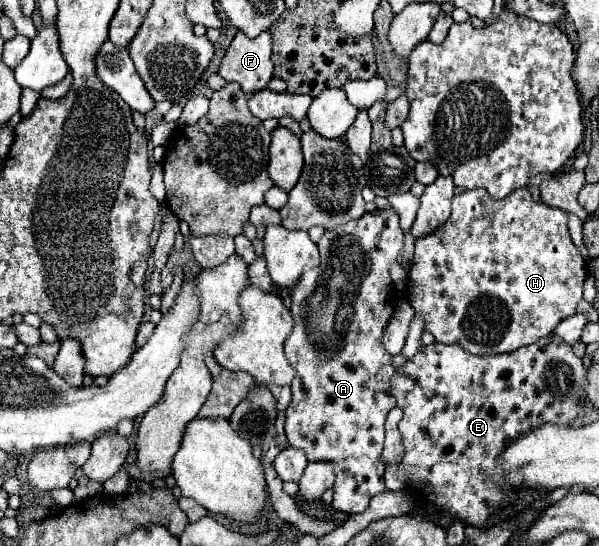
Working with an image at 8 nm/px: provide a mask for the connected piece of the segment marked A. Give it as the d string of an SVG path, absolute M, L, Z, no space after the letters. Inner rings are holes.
M387 205L384 208L377 209L374 212L366 212L361 219L357 221L349 221L341 227L335 227L331 231L325 231L325 235L319 239L317 247L319 247L319 253L321 253L321 261L317 267L313 269L305 269L299 283L295 285L293 293L291 293L291 313L293 313L293 331L291 335L287 337L285 341L285 355L287 359L291 361L291 365L295 367L297 375L295 379L291 381L291 393L293 393L293 399L285 411L285 433L287 433L287 441L291 447L297 447L297 449L303 449L305 455L307 455L307 461L333 461L337 463L337 479L335 479L335 497L333 497L333 507L337 511L343 511L343 513L363 513L371 501L373 495L385 491L385 483L383 483L383 471L385 471L385 465L381 461L381 451L383 451L383 435L385 435L385 417L387 413L395 407L395 397L389 393L389 387L391 387L391 375L395 371L395 367L391 365L391 355L383 349L381 345L381 335L383 335L383 329L385 325L389 323L391 315L393 315L393 283L391 283L391 277L389 277L390 267L393 263L400 263L398 258L404 248L404 232L399 224L399 215L391 205Z

